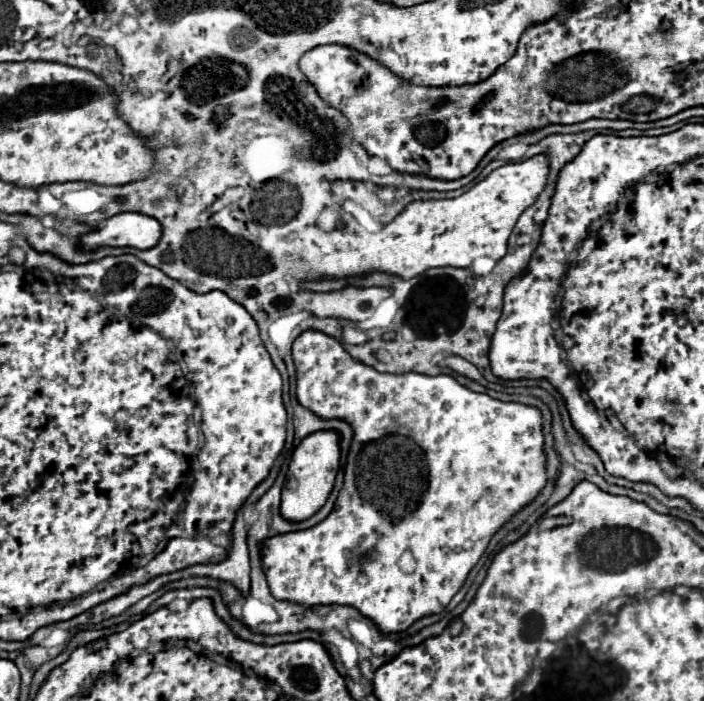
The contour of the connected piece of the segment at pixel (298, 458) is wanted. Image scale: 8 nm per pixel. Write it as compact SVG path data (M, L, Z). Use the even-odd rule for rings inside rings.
M329 429L329 431L315 431L307 435L295 447L287 469L287 479L283 485L283 495L281 495L281 515L285 515L285 519L303 521L325 505L333 489L335 475L339 471L339 461L341 461L339 445L341 445L341 433Z

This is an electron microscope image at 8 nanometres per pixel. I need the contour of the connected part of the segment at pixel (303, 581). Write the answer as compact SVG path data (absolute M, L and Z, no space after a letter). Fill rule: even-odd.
M303 331L295 343L293 343L293 361L297 367L297 389L299 389L299 403L307 409L311 409L317 417L323 419L345 419L353 425L353 447L350 448L346 469L349 473L344 473L345 481L355 481L355 473L369 473L369 479L361 479L361 489L357 489L357 483L353 487L353 483L345 483L345 495L341 495L337 499L337 503L329 513L327 519L323 519L319 525L305 529L305 531L291 531L291 533L281 533L281 535L273 535L261 541L261 569L267 577L269 589L273 593L275 599L283 599L283 601L295 601L307 607L313 605L321 605L321 603L339 603L339 605L353 605L361 611L361 615L369 617L375 625L379 625L379 631L383 633L399 633L405 631L409 627L409 623L431 615L431 613L439 613L443 611L451 597L461 589L467 573L475 567L475 563L479 561L479 557L483 555L483 551L487 549L491 537L495 535L495 531L507 523L523 505L527 505L529 501L535 499L535 495L545 487L547 481L547 473L545 473L545 455L543 455L543 433L541 433L541 413L535 407L529 405L521 405L521 403L503 403L497 401L489 395L483 393L473 393L467 387L459 385L457 379L453 379L451 375L437 375L437 377L429 377L429 375L421 375L421 373L409 373L409 375L389 375L389 373L379 373L373 367L355 361L341 345L341 341L337 341L335 337L321 333L321 331ZM405 551L411 551L413 559L415 559L415 569L411 573L405 573L399 567L399 559Z

